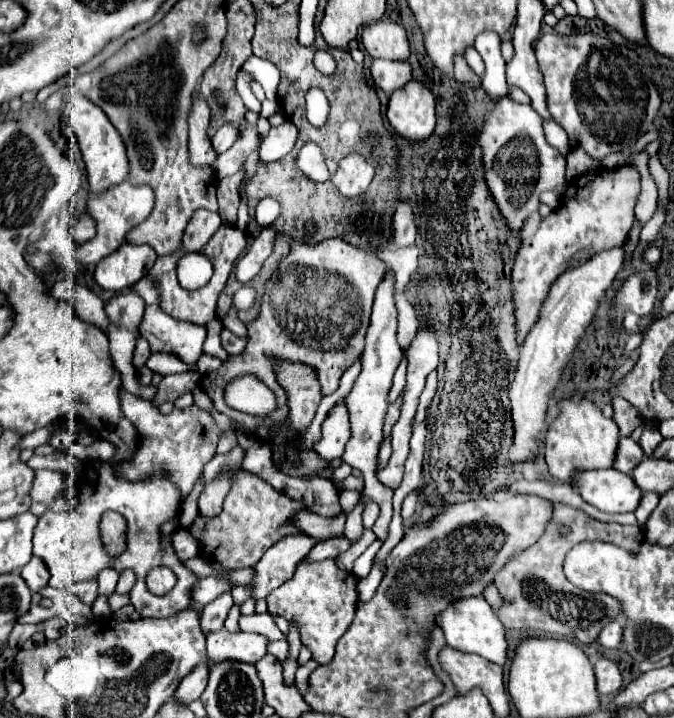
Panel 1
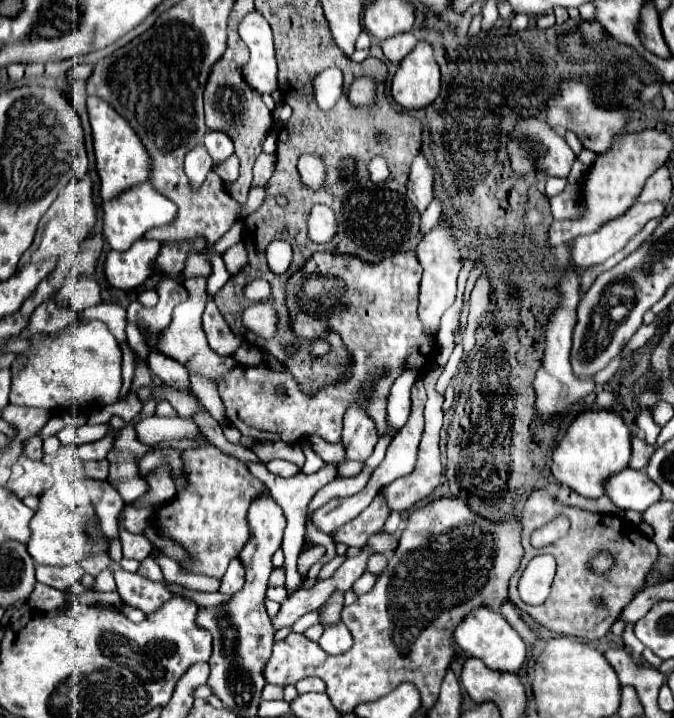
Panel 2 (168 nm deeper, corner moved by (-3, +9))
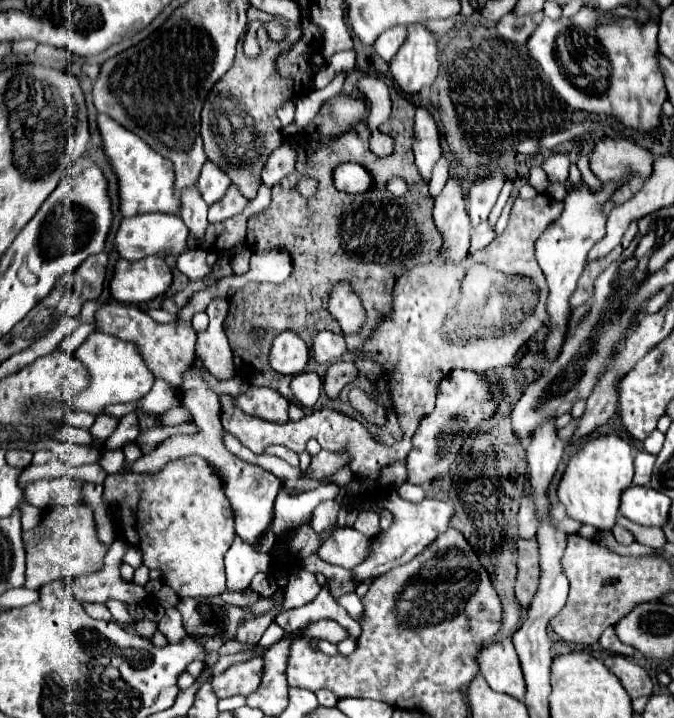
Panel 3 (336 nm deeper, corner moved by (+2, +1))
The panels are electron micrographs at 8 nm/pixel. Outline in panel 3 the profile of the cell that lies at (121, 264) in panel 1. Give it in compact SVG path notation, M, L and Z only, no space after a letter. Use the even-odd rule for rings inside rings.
M148 256L142 262L118 260L110 292L118 302L142 304L164 296L172 286L172 272L158 256Z

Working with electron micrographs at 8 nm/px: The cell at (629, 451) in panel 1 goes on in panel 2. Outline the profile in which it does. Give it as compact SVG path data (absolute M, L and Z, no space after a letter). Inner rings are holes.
M633 438L631 446L633 446L633 452L631 452L629 468L633 468L633 470L641 470L641 468L645 468L645 464L649 462L649 456L653 454L653 446L647 444L647 442L641 440L641 438Z

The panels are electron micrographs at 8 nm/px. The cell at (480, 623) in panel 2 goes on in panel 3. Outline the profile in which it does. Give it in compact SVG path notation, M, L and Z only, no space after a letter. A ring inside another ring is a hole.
M508 638L496 644L486 644L484 650L478 652L476 660L480 666L480 674L492 690L514 696L516 700L524 700L526 684L520 660L516 656L514 644Z

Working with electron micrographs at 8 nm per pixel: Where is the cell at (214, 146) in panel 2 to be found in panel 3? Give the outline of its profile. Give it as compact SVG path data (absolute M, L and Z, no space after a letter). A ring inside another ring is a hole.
M206 162L196 186L198 186L198 192L200 192L202 200L210 206L226 194L228 186L230 186L230 180L228 180L228 176L224 176L224 172L220 172L220 168L216 168L216 164Z

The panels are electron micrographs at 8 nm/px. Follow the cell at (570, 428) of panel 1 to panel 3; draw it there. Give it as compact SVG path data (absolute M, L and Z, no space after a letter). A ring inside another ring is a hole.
M590 436L570 458L558 486L558 498L570 518L594 526L596 530L612 530L618 518L620 496L628 486L632 486L632 478L634 456L630 444L618 436Z

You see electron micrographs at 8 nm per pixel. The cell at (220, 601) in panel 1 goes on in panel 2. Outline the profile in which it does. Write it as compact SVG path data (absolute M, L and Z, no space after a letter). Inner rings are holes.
M235 558L229 564L225 576L221 578L219 592L221 594L235 594L235 592L239 592L243 588L243 582L245 582L245 578L243 578L243 572L241 572L241 564L237 564L237 558Z

